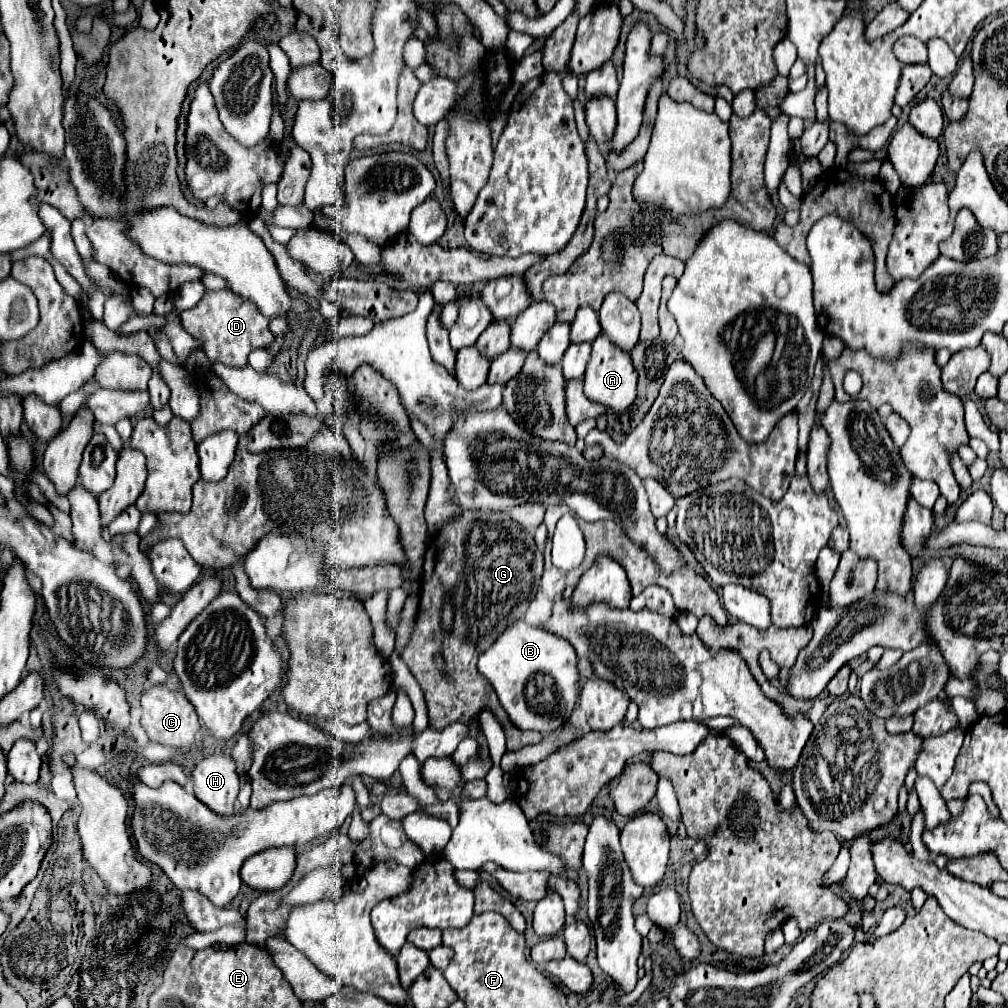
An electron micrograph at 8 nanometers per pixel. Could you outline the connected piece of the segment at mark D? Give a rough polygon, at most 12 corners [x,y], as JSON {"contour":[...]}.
{"contour":[[228,290],[180,312],[210,362],[242,368],[274,342],[268,318]]}

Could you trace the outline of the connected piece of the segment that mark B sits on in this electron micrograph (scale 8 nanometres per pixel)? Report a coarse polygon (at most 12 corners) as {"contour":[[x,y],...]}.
{"contour":[[514,622],[478,660],[518,730],[554,730],[524,698],[538,672],[562,686],[560,718],[578,700],[570,642]]}

